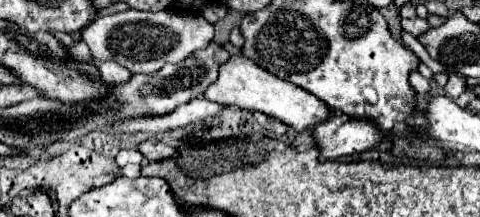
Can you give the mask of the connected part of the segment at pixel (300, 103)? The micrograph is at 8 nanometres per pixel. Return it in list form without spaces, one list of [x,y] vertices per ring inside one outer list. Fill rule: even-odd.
[[[231,56],[227,62],[219,66],[219,76],[205,90],[205,98],[219,102],[223,106],[237,106],[237,108],[251,110],[251,112],[259,110],[263,114],[279,118],[281,122],[295,128],[297,132],[307,130],[329,118],[329,108],[317,96],[309,94],[307,90],[287,80],[277,78],[275,74],[259,68],[251,58],[245,58],[245,56]]]

